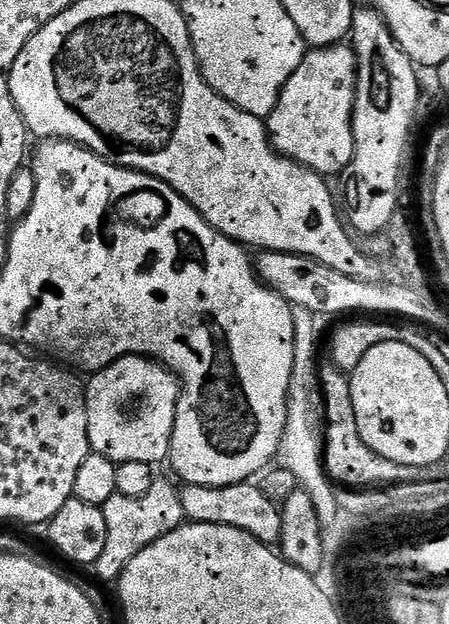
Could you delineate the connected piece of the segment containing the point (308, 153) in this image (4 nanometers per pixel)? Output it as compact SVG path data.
M351 45L324 46L312 48L305 53L298 72L286 80L286 88L278 98L274 112L266 119L268 139L272 147L284 158L302 164L308 170L321 176L328 174L343 175L354 156L354 132L352 131L352 113L356 100L356 53Z

